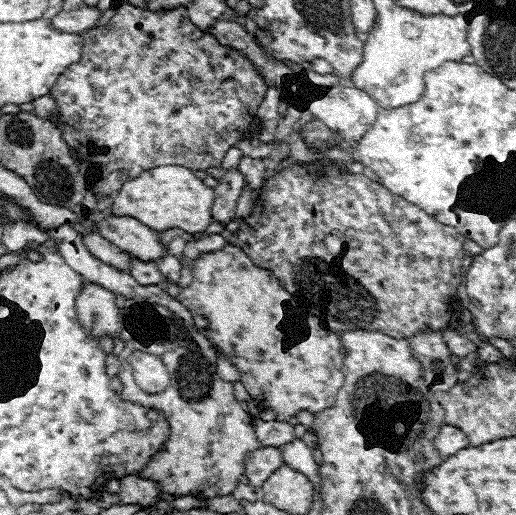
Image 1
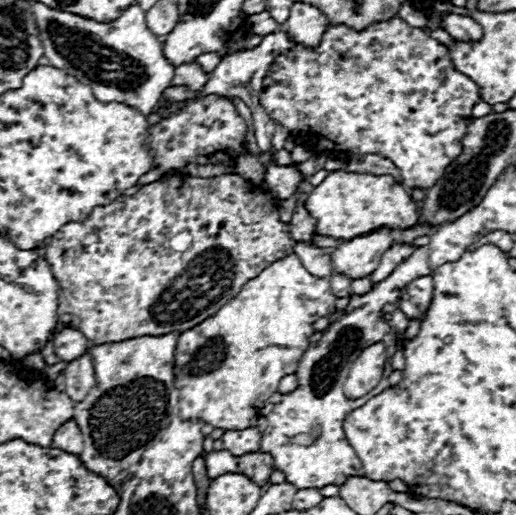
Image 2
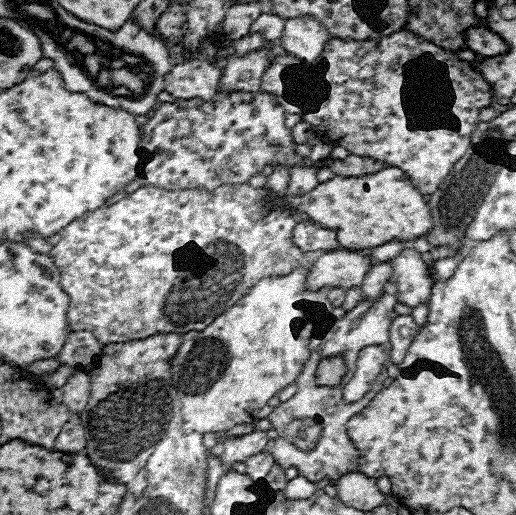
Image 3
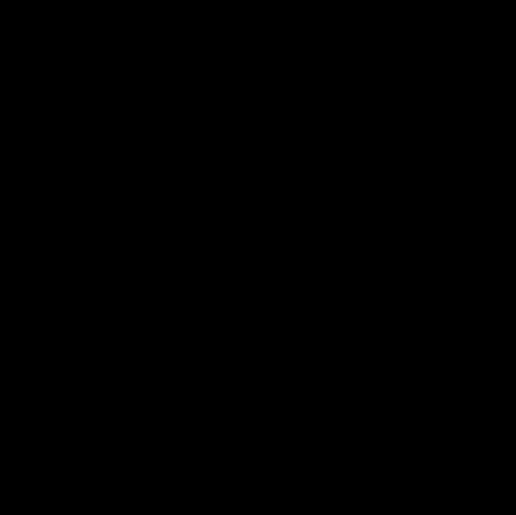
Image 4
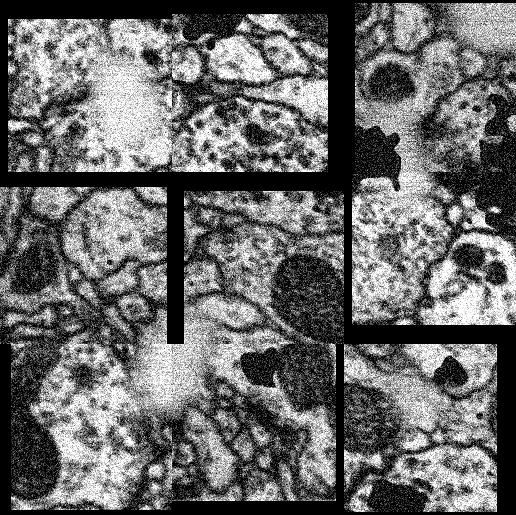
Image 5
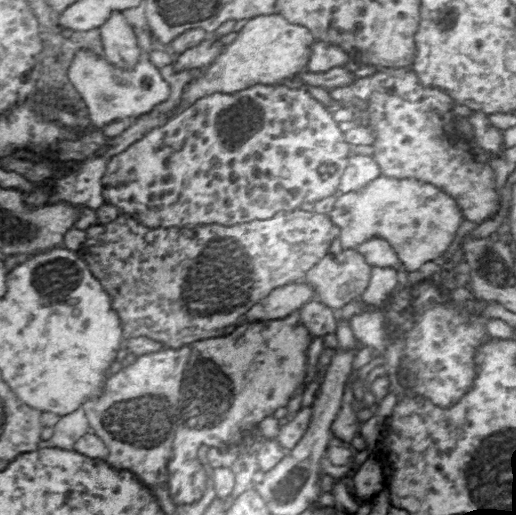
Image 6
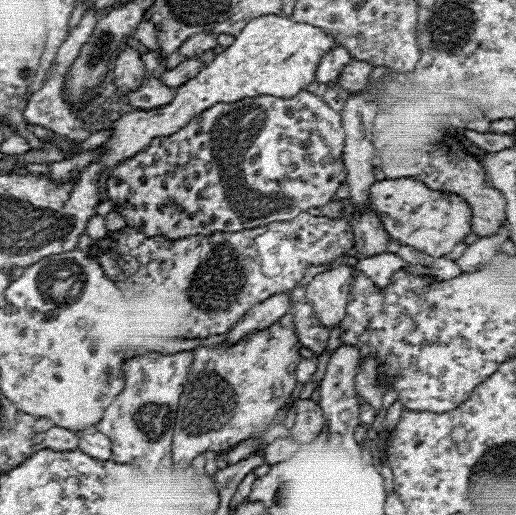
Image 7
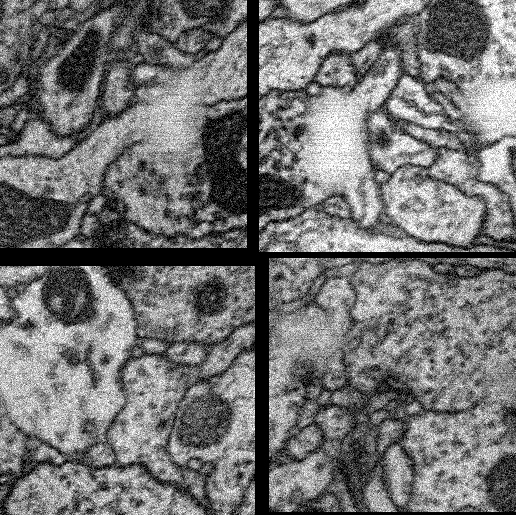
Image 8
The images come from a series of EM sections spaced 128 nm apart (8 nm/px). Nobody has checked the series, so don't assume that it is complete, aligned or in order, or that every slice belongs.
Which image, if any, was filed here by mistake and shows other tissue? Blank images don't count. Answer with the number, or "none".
none

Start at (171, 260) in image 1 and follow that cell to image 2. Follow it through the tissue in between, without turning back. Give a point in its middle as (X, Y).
(340, 286)

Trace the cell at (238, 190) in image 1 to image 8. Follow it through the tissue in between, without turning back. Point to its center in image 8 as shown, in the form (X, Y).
(337, 298)

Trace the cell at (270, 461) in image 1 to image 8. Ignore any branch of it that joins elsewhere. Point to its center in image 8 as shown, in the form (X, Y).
(311, 439)

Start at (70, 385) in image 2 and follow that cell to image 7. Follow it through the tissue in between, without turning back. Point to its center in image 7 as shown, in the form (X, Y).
(61, 441)

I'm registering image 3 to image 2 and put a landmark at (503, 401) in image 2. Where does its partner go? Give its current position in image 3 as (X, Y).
(503, 401)

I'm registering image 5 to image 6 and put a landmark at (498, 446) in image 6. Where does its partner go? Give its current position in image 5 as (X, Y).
(27, 440)

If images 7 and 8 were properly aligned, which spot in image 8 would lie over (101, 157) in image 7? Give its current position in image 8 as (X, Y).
(90, 147)

